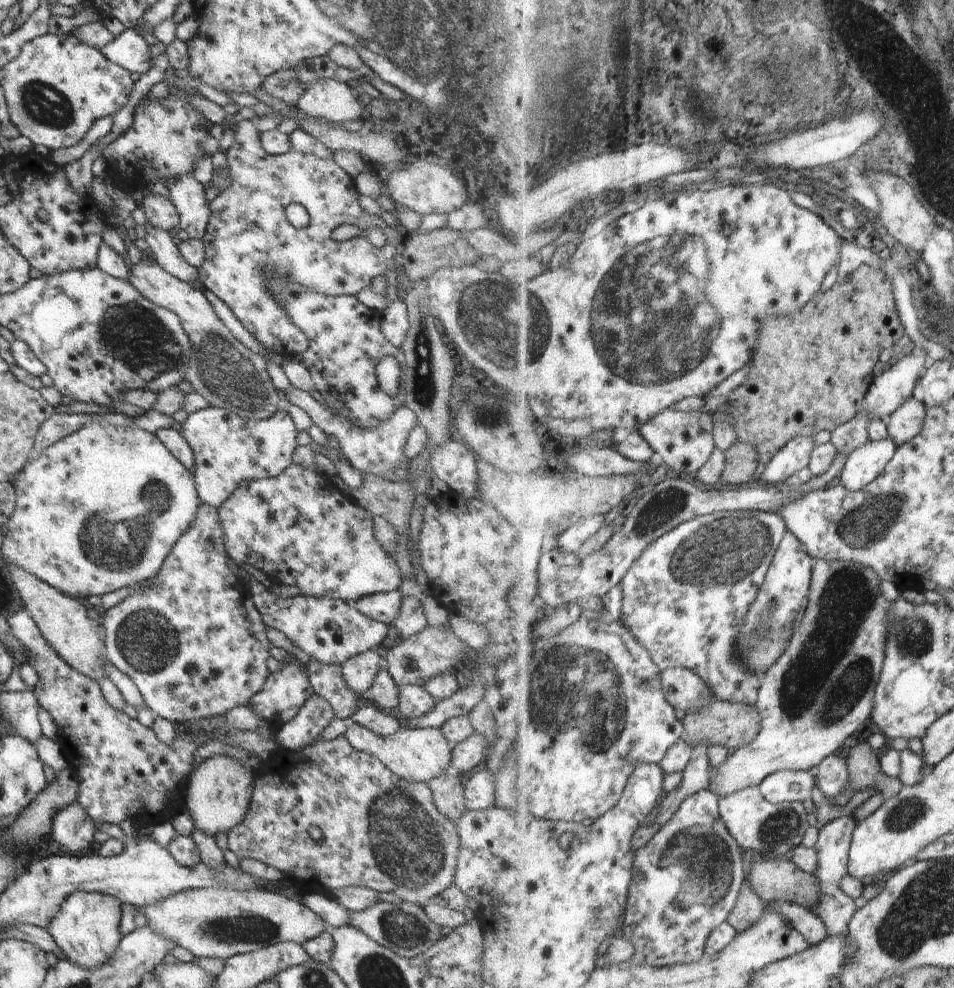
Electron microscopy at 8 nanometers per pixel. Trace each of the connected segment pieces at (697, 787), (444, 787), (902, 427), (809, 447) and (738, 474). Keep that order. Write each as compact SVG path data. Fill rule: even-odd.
M700 743L693 747L693 757L684 774L683 783L663 800L661 811L651 825L661 829L678 812L680 805L694 793L711 789L709 747Z
M444 772L427 782L432 791L432 801L435 807L448 820L454 822L467 810L465 805L464 789L460 775L454 772Z
M918 398L908 399L888 420L891 437L902 446L914 440L924 430L927 404Z
M796 437L787 447L776 454L761 475L761 483L767 486L774 483L784 487L784 483L797 472L807 469L816 448L814 438Z
M738 440L726 452L727 465L723 474L722 485L756 483L759 450L752 441Z

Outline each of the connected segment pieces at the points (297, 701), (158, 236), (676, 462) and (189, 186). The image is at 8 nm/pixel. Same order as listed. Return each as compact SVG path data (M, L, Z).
M292 656L292 663L284 663L277 673L270 672L262 690L247 704L272 729L294 718L313 693L306 670L300 666L296 656Z
M146 223L146 236L144 240L150 245L150 251L155 261L168 274L175 276L178 280L194 285L199 282L199 269L186 262L183 254L178 250L170 233L153 227Z
M670 408L653 417L638 430L664 460L664 466L674 468L682 474L697 476L701 468L710 460L717 447L715 441L715 418L712 412Z
M193 175L168 179L166 186L170 192L172 204L178 211L180 228L188 232L190 239L201 240L211 213L204 194L205 186Z

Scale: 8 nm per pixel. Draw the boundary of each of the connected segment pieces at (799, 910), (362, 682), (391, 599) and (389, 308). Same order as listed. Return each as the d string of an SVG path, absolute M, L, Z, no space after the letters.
M778 901L768 903L782 913L806 938L811 945L823 943L829 936L827 924L818 913L796 903Z
M374 649L351 656L341 664L344 680L352 690L366 695L378 671L384 666L383 661Z
M399 591L380 595L363 596L347 603L368 618L382 621L390 626L398 614L402 595Z
M398 299L389 301L379 313L382 334L392 346L400 349L409 329L406 303Z

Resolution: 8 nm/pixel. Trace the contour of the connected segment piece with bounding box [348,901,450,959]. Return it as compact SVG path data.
M378 901L375 905L361 911L348 911L350 922L354 928L364 933L380 946L392 949L398 956L411 959L428 950L435 942L450 934L450 929L433 923L417 903L389 903Z

